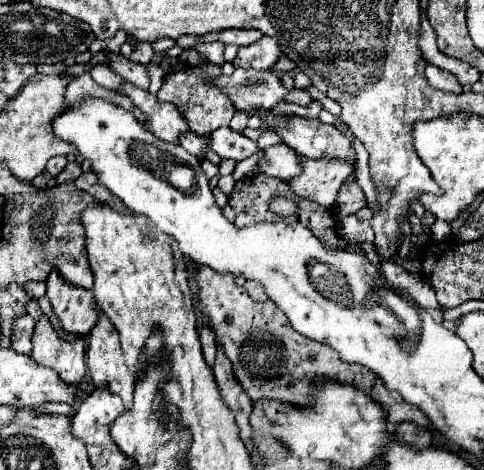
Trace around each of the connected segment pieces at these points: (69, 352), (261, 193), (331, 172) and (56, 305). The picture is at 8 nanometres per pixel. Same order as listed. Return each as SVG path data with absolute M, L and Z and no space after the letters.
M43 315L35 325L35 333L33 333L31 341L33 341L31 359L35 363L41 363L41 365L53 369L61 377L61 381L79 385L79 381L83 379L85 369L87 369L83 339L77 339L73 343L59 339L53 325Z
M265 173L237 181L229 195L229 205L237 215L235 225L241 229L245 225L271 221L271 211L267 205L271 197L277 197L277 195L283 195L289 199L295 197L293 191L289 189L289 183L277 181L275 177L269 177Z
M301 157L303 173L291 179L291 187L299 197L317 201L319 205L331 209L337 201L339 187L343 179L351 173L351 167L337 159L307 159Z
M57 271L47 277L47 297L51 301L53 313L59 317L67 333L87 335L97 323L95 297L91 291L79 289L63 281Z

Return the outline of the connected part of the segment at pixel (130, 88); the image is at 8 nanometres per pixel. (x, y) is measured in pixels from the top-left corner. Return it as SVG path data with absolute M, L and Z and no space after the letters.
M123 83L119 87L119 93L127 95L133 101L133 105L145 113L143 129L149 129L159 139L177 143L177 137L189 129L173 103L161 103L155 99L153 93L129 83Z

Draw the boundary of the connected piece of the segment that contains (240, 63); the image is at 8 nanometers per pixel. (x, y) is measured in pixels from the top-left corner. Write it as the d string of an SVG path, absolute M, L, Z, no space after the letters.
M263 37L257 43L249 45L249 47L241 47L237 57L233 59L235 67L243 67L243 69L271 69L279 57L283 55L283 49L279 45L279 41L275 37Z

